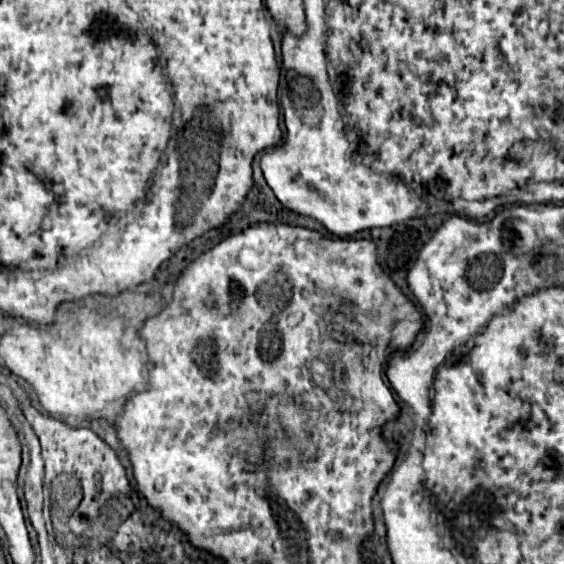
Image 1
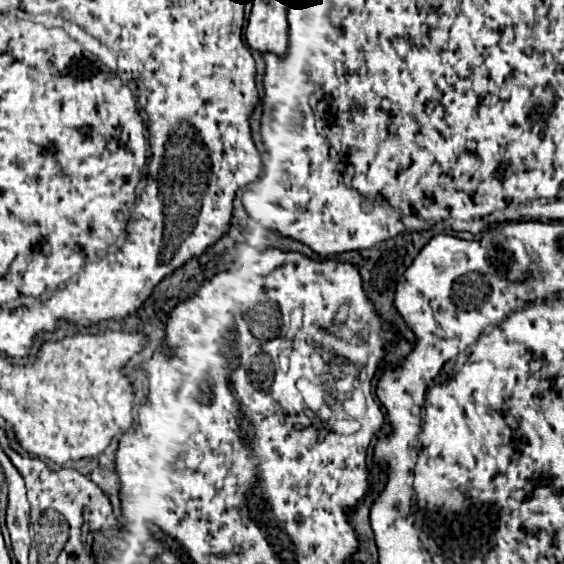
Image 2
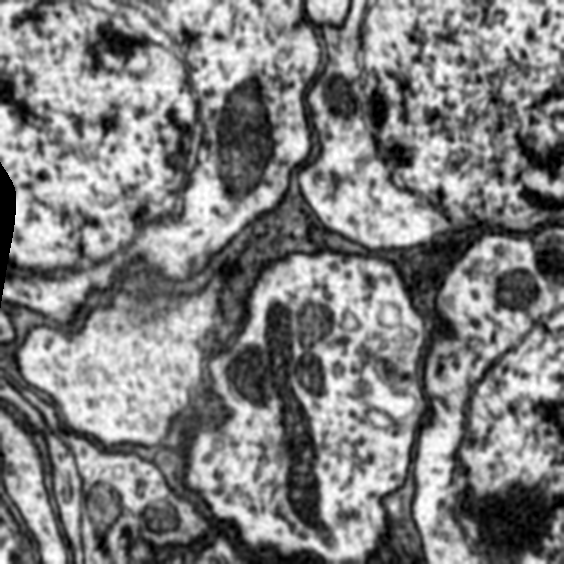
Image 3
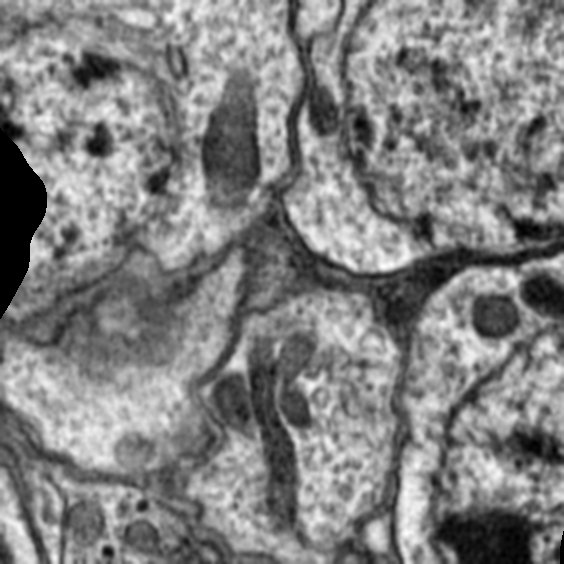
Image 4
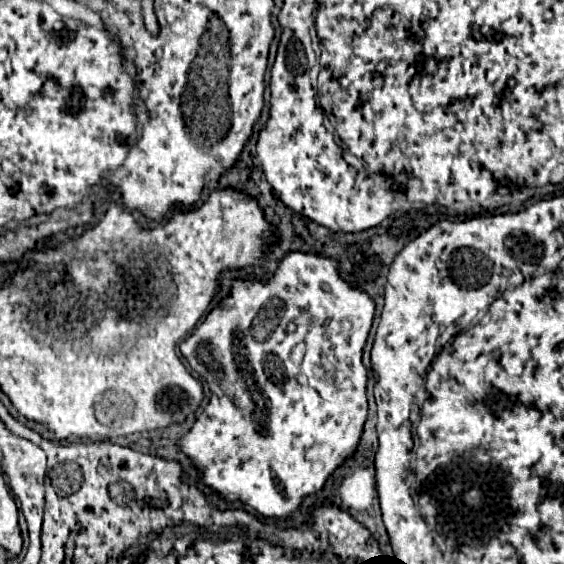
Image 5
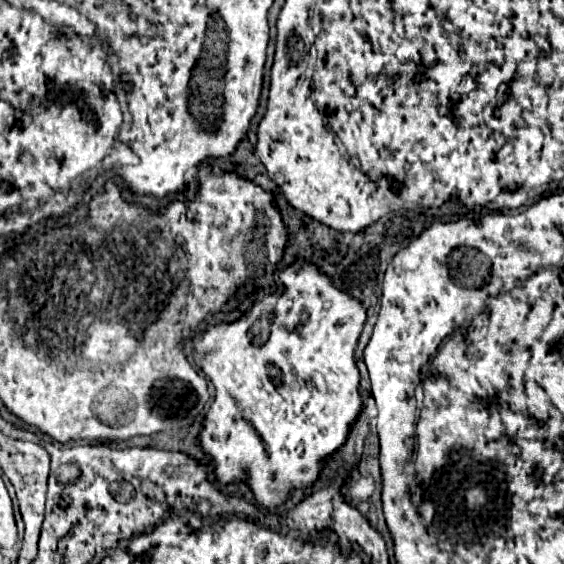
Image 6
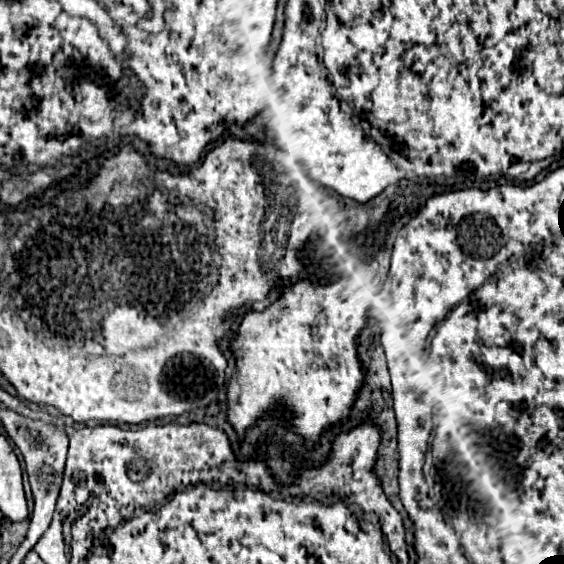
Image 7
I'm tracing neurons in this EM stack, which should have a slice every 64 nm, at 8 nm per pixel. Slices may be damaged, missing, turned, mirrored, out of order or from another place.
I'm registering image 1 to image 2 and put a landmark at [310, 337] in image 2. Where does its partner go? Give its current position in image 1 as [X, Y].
[320, 316]

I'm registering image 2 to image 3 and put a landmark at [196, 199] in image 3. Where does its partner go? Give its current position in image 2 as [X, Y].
[139, 221]

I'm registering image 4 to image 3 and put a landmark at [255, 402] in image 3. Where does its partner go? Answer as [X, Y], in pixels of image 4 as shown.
[237, 426]

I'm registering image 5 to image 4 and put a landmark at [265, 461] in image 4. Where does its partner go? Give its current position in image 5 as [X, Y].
[244, 418]

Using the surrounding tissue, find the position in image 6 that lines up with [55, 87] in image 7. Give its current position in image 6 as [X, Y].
[36, 109]

